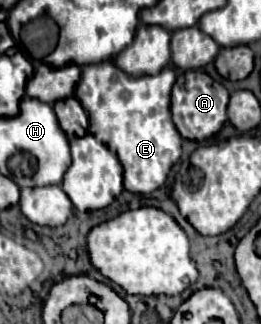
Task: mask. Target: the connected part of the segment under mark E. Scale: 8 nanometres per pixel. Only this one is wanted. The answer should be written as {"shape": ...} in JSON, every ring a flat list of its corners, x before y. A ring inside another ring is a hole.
{"shape":[[111,61,83,65,83,77,75,89,75,97,89,117,89,133,117,155,123,167,123,187,131,193,159,189,181,157,181,135,169,111,173,83,175,71,171,67,165,67,153,77,129,77]]}

